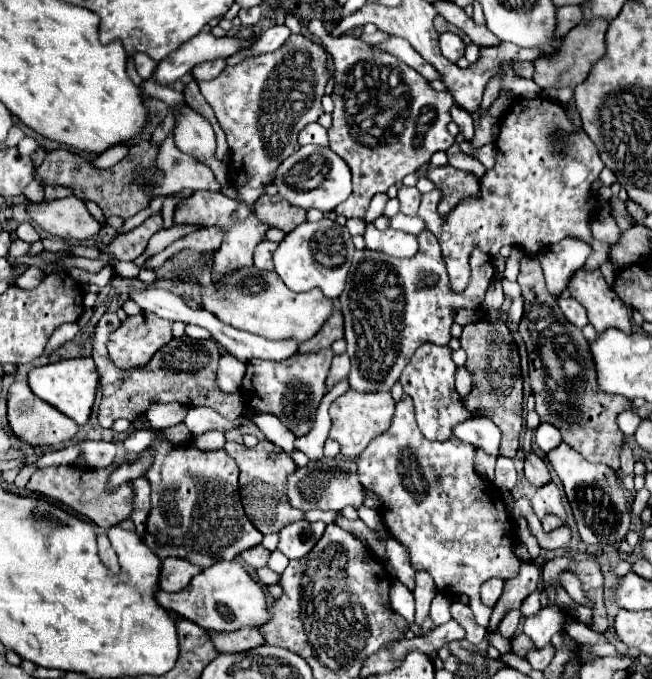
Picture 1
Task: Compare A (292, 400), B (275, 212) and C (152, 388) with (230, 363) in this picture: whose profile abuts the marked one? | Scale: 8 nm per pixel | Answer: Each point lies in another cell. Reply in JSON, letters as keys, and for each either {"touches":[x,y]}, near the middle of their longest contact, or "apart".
{"A":{"touches":[243,377]},"B":"apart","C":{"touches":[215,381]}}

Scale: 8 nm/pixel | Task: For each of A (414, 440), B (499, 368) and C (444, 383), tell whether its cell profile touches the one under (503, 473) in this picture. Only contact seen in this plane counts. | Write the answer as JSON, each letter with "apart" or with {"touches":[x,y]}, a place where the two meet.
{"A":{"touches":[494,486]},"B":{"touches":[505,456]},"C":"apart"}

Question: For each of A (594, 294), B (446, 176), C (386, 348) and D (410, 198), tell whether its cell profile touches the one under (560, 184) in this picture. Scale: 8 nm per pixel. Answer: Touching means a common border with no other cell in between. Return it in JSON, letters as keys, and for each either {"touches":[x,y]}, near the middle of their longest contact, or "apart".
{"A":{"touches":[589,272]},"B":{"touches":[457,204]},"C":{"touches":[445,263]},"D":{"touches":[419,204]}}

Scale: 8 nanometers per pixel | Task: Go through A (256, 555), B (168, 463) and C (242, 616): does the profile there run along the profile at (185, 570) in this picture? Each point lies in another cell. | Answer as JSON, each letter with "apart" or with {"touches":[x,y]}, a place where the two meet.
{"A":"apart","B":{"touches":[192,563]},"C":{"touches":[182,589]}}

